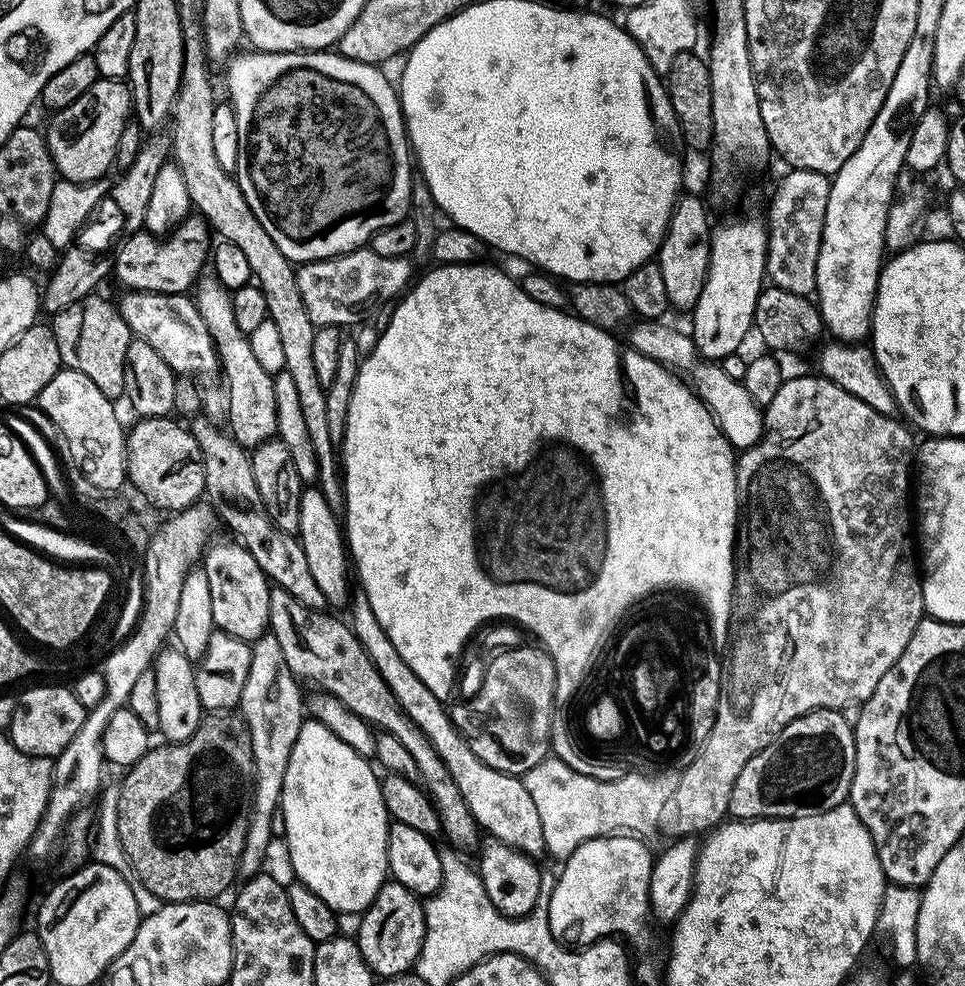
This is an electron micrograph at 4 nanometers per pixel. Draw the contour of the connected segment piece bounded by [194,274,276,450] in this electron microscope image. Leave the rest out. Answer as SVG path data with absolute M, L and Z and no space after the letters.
M208 274L195 285L195 294L194 303L199 319L206 322L210 340L220 347L218 364L223 379L224 376L228 379L228 422L232 426L230 435L243 448L254 449L276 436L276 382L273 373L262 370L261 363L254 356L251 339L238 326L232 305L232 292L215 275Z

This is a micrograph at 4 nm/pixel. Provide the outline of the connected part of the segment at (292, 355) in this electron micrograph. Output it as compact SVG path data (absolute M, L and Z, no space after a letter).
M200 54L196 60L196 70L185 68L182 72L180 92L176 96L174 115L170 120L170 152L175 164L182 170L182 178L186 178L186 190L190 190L192 208L207 221L217 237L220 235L221 241L238 246L238 250L246 254L246 262L250 262L255 283L266 294L268 319L274 322L274 326L278 326L278 334L282 337L284 371L290 374L290 378L294 378L298 402L302 402L302 418L306 418L306 430L310 430L310 442L320 467L318 487L324 493L330 510L340 514L344 510L342 472L338 467L337 449L336 452L332 449L335 448L334 441L330 438L330 422L326 418L328 394L325 385L320 384L314 368L314 340L318 328L312 323L302 302L302 290L298 290L296 277L297 265L288 260L286 254L274 246L274 238L262 230L262 222L258 222L254 210L250 210L233 173L218 166L218 158L214 154L214 114L218 101L212 89L212 80L208 77L208 68L210 61L207 55Z

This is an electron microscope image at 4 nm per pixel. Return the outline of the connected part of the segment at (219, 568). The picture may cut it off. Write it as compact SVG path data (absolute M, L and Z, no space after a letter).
M239 542L231 543L213 543L202 557L202 569L208 575L204 576L213 602L213 622L221 632L237 636L240 640L255 642L265 635L268 628L270 581L258 562L254 562L254 554L250 554L250 550L246 550Z

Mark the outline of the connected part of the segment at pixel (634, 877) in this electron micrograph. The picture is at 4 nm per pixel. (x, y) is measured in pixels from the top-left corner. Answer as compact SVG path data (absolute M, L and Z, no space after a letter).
M617 834L615 836L599 836L590 842L580 844L572 851L571 856L563 861L564 873L560 876L560 881L556 884L556 889L552 892L552 897L548 900L548 907L546 913L548 916L549 930L552 932L553 937L559 944L563 944L573 950L583 950L590 947L594 943L598 943L605 938L636 938L636 928L642 932L644 930L640 927L640 920L646 924L649 923L650 916L644 913L644 892L652 895L652 866L654 863L654 852L647 848L645 841L635 834Z

